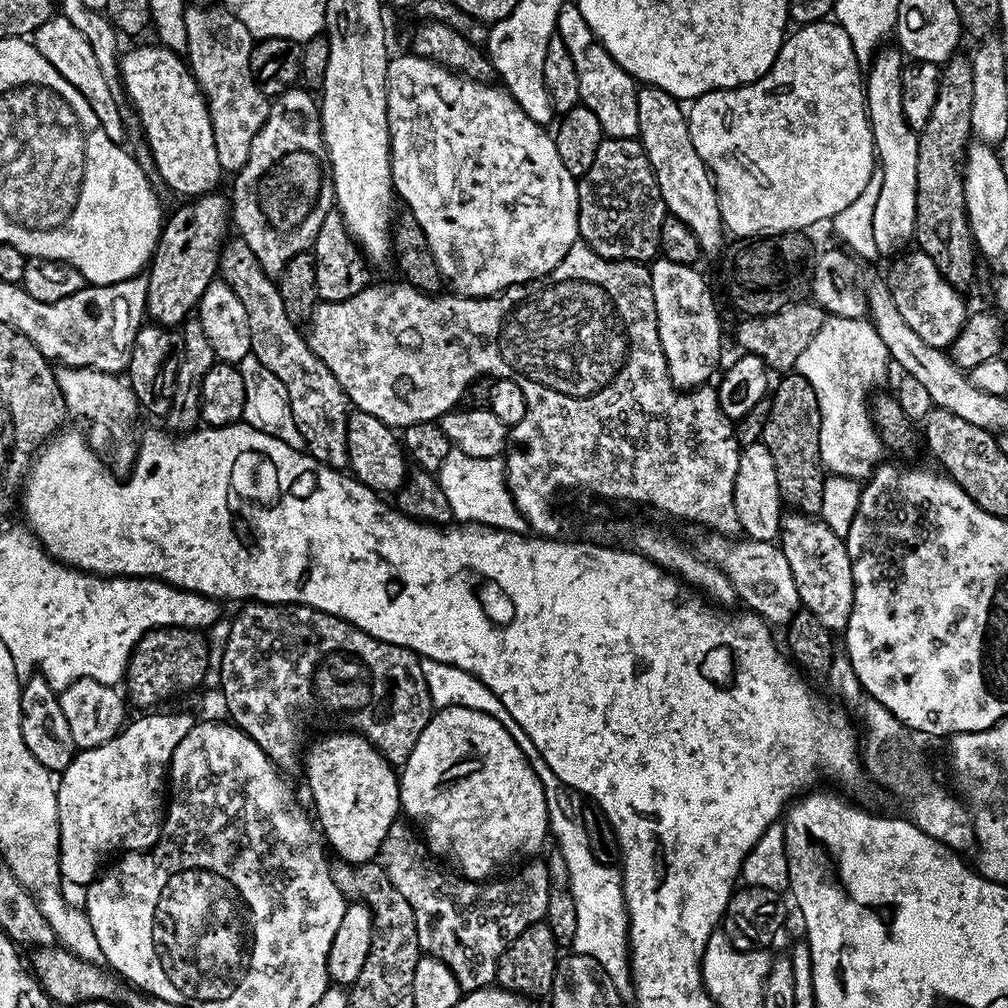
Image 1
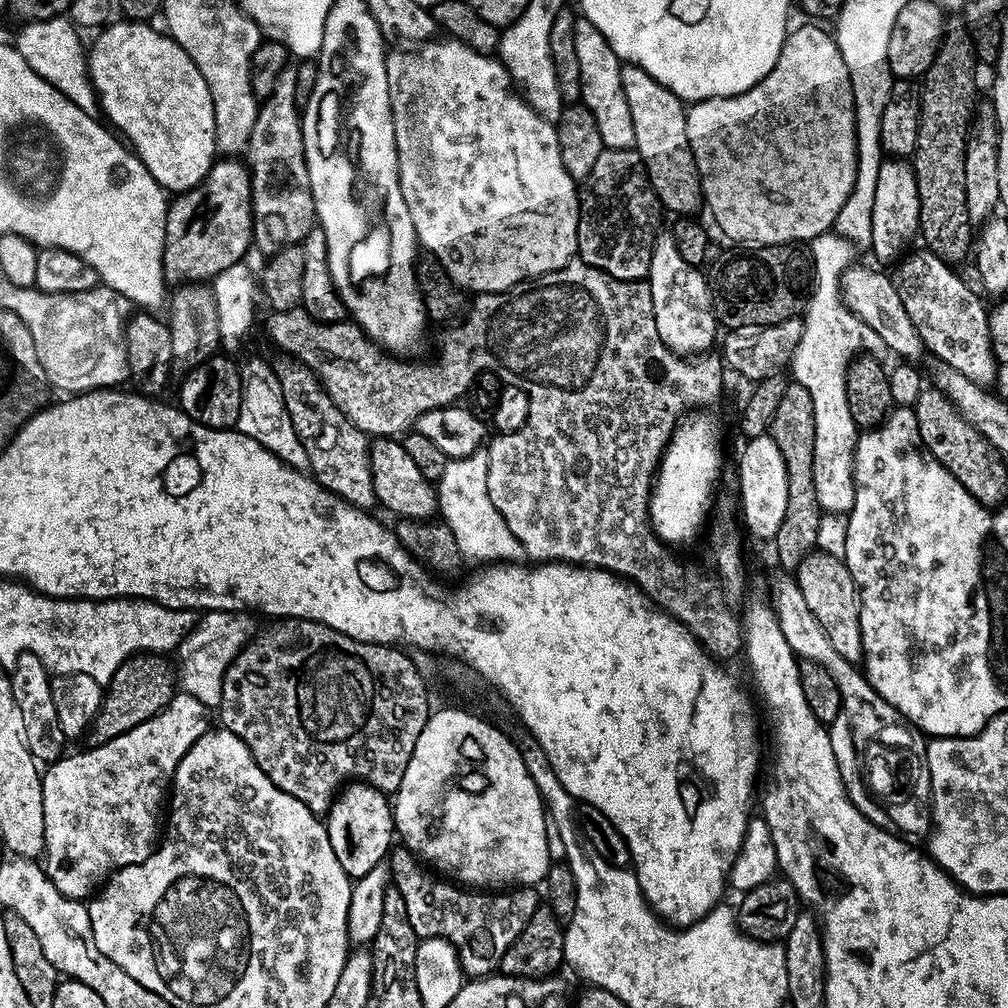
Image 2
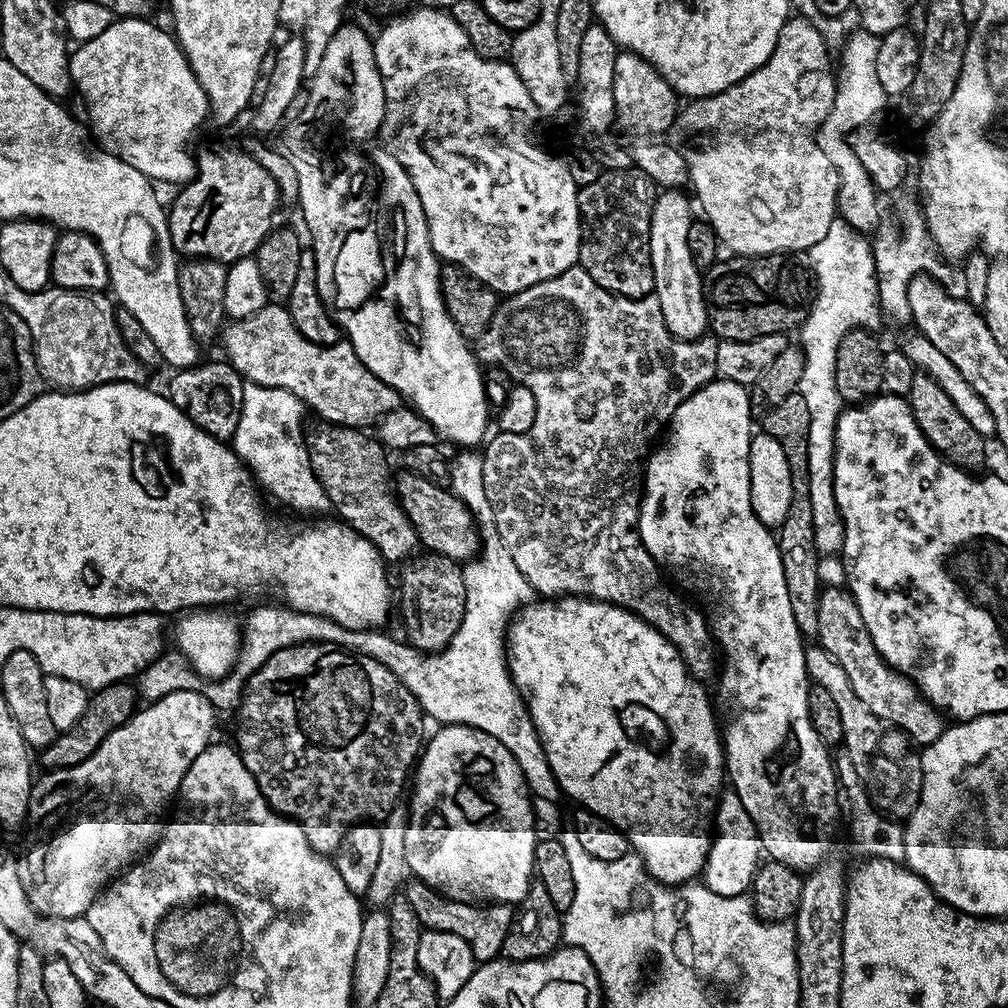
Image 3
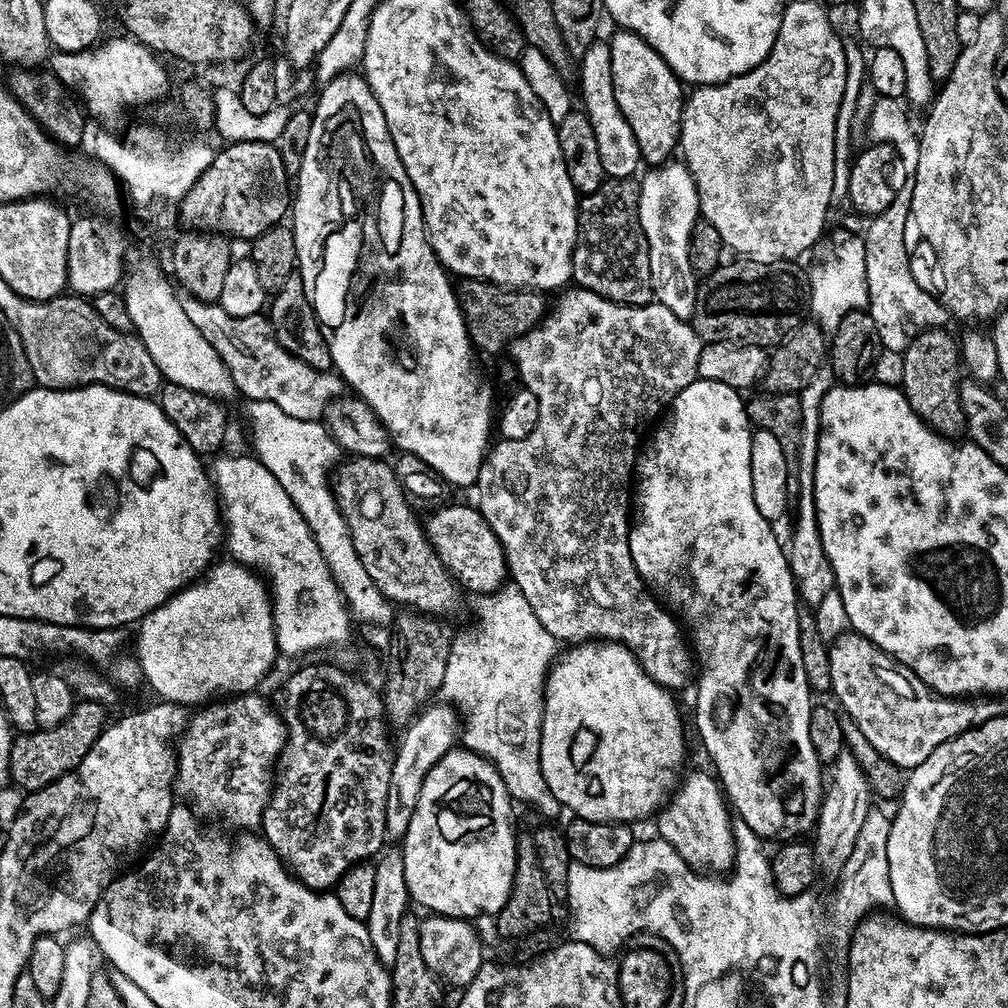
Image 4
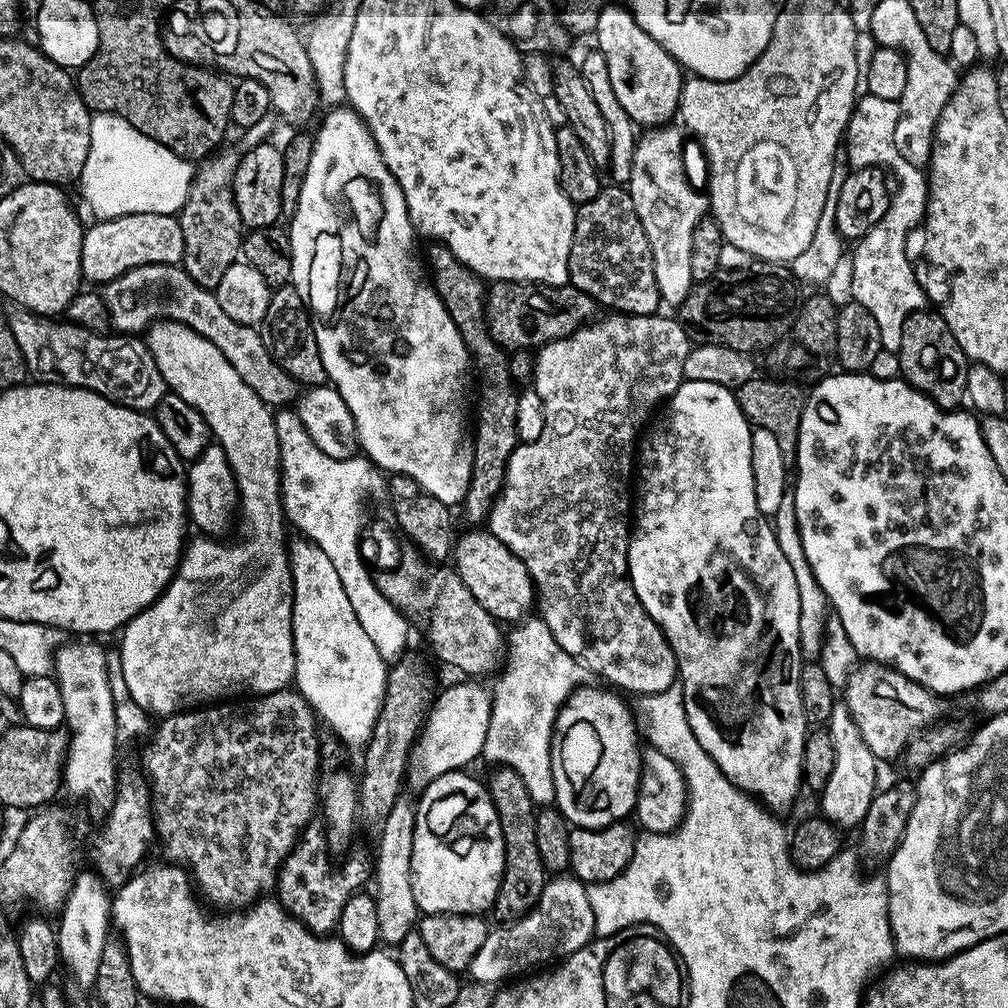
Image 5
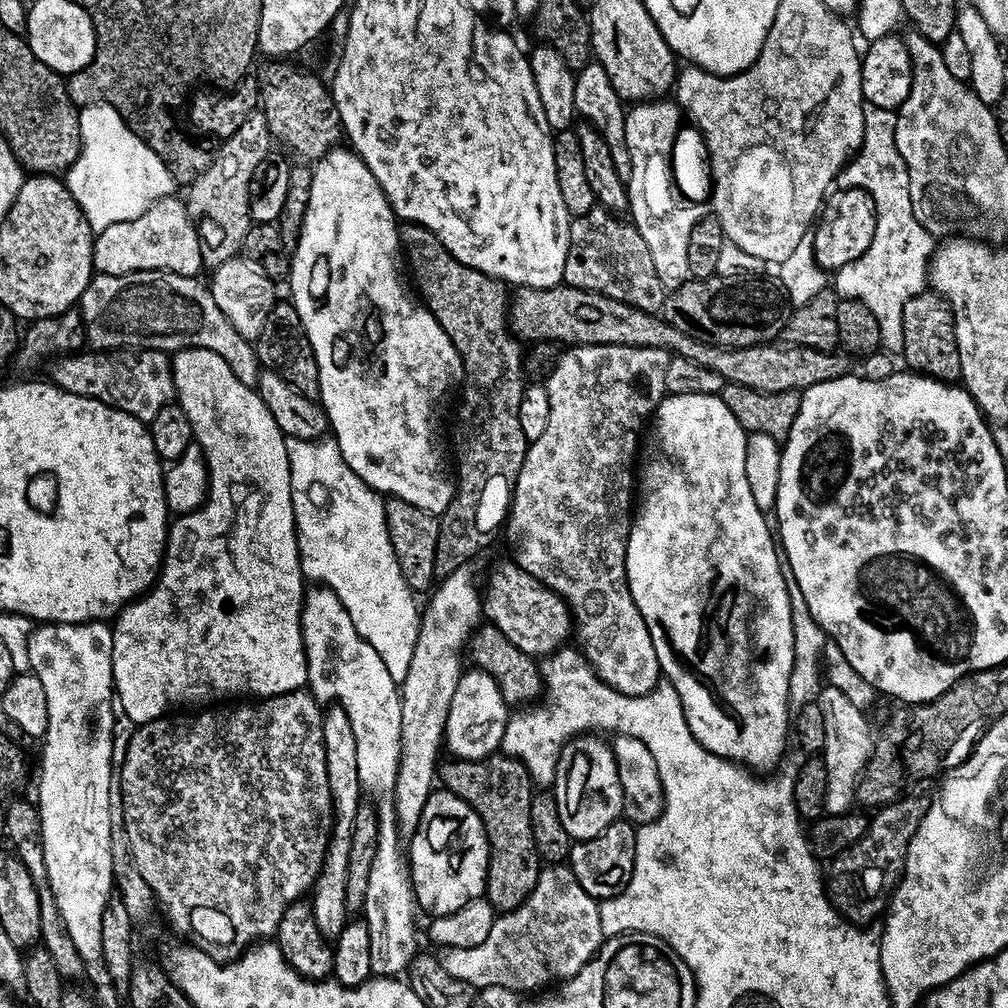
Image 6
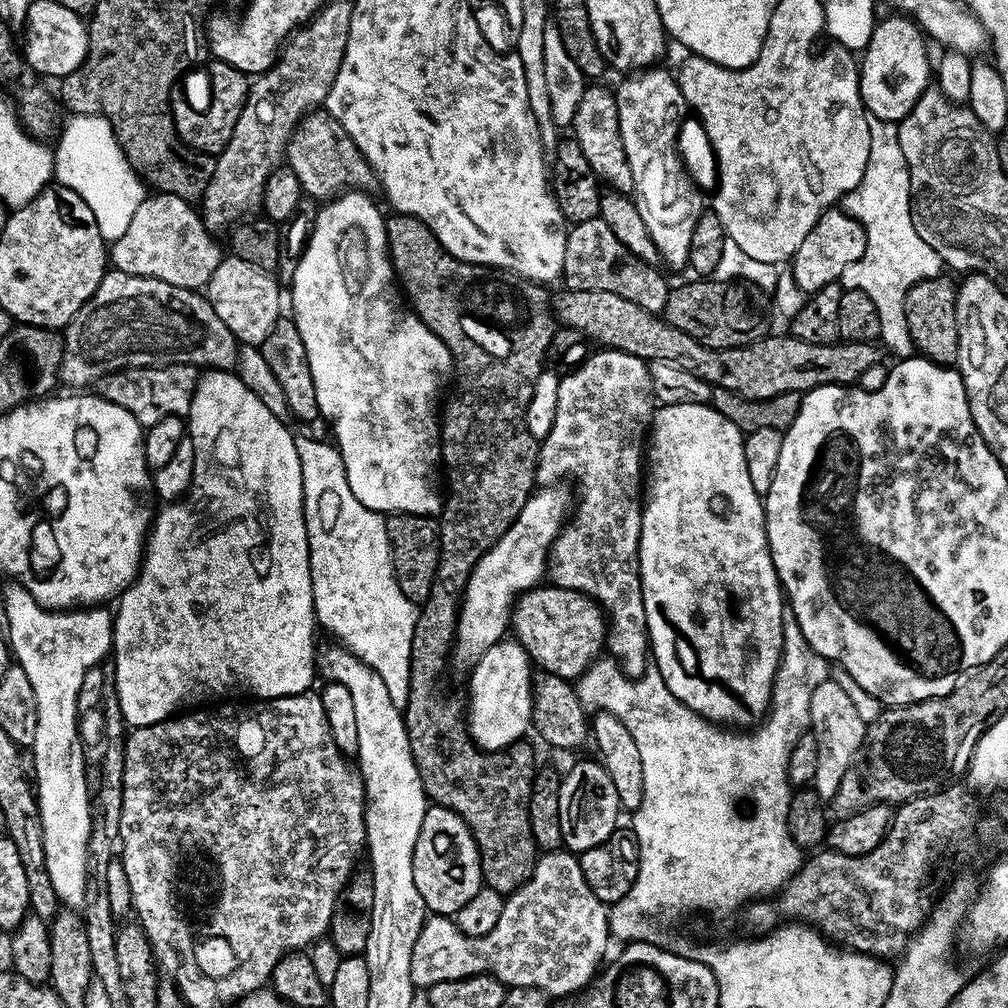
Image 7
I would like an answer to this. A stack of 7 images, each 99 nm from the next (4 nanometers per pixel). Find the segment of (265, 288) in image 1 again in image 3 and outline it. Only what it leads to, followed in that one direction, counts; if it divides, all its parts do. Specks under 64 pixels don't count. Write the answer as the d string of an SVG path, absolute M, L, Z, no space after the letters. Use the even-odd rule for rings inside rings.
M327 422L319 426L313 432L311 429L306 443L310 466L322 490L326 490L331 511L336 511L333 513L359 536L366 537L384 561L407 561L417 551L418 541L414 526L396 500L394 476L388 473L389 453L384 445L360 428Z

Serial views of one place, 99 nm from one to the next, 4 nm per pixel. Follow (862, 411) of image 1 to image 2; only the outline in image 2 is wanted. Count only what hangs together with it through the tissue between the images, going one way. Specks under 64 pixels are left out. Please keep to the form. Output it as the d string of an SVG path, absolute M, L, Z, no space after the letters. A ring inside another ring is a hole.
M829 230L816 236L810 242L810 255L814 269L812 297L802 313L804 329L802 338L792 355L790 376L793 381L806 390L810 390L810 402L814 402L814 494L818 494L818 502L825 513L847 514L854 506L854 484L852 467L854 466L854 450L858 429L854 418L850 418L850 406L846 403L846 374L848 365L861 354L880 354L885 351L882 338L874 334L866 322L862 322L844 304L840 296L840 275L854 262L854 245L849 240Z

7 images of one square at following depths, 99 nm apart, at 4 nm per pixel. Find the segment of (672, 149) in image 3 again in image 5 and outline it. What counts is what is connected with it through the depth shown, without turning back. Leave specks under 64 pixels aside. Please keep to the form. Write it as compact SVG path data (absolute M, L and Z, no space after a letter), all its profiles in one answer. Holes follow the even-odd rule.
M606 6L600 11L598 26L594 33L595 47L606 58L606 71L614 86L614 95L633 125L660 126L671 121L680 107L680 91L686 79L679 62L668 53L623 6Z

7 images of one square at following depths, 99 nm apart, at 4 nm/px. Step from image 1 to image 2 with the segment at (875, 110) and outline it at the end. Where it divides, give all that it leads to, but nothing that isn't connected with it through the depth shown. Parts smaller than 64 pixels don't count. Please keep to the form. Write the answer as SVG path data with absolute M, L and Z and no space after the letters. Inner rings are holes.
M885 158L880 161L878 187L874 190L874 210L870 214L870 252L884 264L891 260L899 261L909 251L908 243L917 239L920 231L920 199L915 182L916 176L903 159Z

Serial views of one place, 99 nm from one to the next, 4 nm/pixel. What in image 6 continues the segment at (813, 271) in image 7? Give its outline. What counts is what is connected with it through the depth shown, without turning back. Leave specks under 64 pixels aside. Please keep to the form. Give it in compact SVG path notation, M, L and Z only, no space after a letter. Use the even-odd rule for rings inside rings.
M845 186L844 189L831 191L818 214L814 226L814 258L826 272L835 272L848 265L855 258L861 257L873 241L877 225L877 212L873 199L861 188Z

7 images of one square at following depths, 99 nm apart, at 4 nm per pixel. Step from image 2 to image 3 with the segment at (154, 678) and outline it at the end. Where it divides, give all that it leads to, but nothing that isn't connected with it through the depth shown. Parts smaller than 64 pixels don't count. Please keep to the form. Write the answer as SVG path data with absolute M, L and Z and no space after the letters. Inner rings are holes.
M121 682L95 689L88 697L86 710L82 710L82 718L78 718L78 722L74 722L70 730L59 733L56 741L39 753L41 769L73 768L78 762L86 762L86 758L90 758L90 754L94 754L94 750L102 746L106 737L114 734L118 726L122 726L131 718L137 704L138 693L131 683Z

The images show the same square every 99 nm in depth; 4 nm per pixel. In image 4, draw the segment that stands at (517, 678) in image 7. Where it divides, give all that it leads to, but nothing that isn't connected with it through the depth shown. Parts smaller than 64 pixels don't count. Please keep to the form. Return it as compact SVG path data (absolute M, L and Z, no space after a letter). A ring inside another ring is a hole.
M436 702L425 707L403 729L405 732L400 740L400 748L398 744L392 757L390 790L386 790L386 836L389 841L403 841L406 830L410 826L410 818L414 818L414 810L426 774L430 774L432 767L449 750L457 747L458 733L461 728L462 720L457 709L447 702Z

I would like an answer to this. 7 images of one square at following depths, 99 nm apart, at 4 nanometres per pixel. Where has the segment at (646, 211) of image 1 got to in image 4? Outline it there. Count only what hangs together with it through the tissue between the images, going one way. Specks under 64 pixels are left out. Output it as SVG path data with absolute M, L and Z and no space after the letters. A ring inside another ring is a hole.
M605 179L602 186L598 186L598 190L581 195L578 200L576 210L576 245L572 251L572 280L581 288L589 288L592 292L604 296L607 300L612 300L615 304L649 304L654 300L652 294L652 279L650 278L650 254L648 253L648 243L646 242L646 234L640 229L640 215L638 214L638 206L640 205L640 185L635 179L626 180Z

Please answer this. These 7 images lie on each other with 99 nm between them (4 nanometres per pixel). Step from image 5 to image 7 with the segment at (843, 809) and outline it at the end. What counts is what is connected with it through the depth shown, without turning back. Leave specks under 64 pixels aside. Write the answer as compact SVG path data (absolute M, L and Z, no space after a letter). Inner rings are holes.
M832 679L822 682L818 690L810 697L810 734L818 742L818 770L814 773L811 787L815 789L821 801L830 802L838 794L838 785L850 762L864 744L866 724L857 713L849 695Z

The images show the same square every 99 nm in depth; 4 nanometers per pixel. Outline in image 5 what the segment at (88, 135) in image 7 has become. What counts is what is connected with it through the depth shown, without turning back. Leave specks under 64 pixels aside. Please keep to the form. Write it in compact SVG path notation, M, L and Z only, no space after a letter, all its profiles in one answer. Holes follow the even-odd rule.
M96 112L89 130L89 156L78 177L80 192L97 221L126 214L176 216L190 194L193 161L174 154L154 138L137 131L115 112Z

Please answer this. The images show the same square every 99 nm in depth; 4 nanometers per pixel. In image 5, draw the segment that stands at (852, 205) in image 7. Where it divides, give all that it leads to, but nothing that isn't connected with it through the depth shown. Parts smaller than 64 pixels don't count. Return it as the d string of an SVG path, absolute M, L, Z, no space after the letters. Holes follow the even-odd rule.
M870 98L868 104L870 107L866 110L867 120L862 124L862 133L851 131L848 136L848 163L851 169L874 167L876 165L883 166L890 170L896 171L896 176L900 179L900 185L894 188L891 193L891 207L888 213L881 218L880 223L874 225L868 233L866 233L855 245L856 253L850 256L852 265L852 290L851 299L855 303L866 306L866 310L870 310L870 314L874 314L874 318L880 327L880 347L899 353L900 343L902 342L902 326L904 319L911 316L913 312L923 309L924 292L920 289L920 284L916 281L916 276L912 273L912 264L908 261L908 256L903 252L904 235L911 230L912 227L919 225L923 221L926 205L928 203L928 181L921 169L915 164L908 163L903 159L900 152L896 148L894 142L894 130L898 126L898 118L900 117L900 101L891 100L890 98Z

